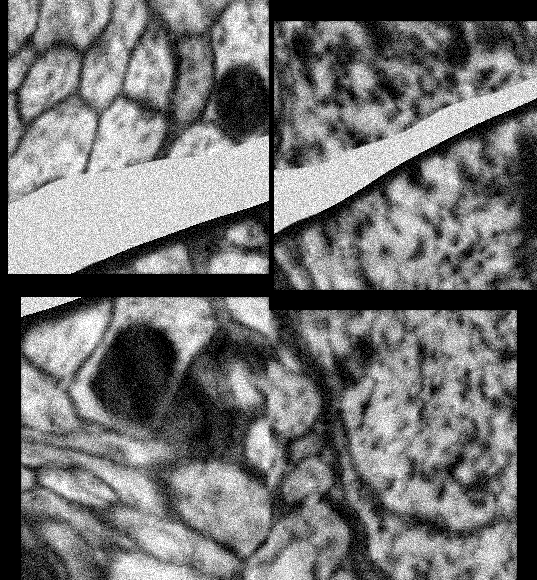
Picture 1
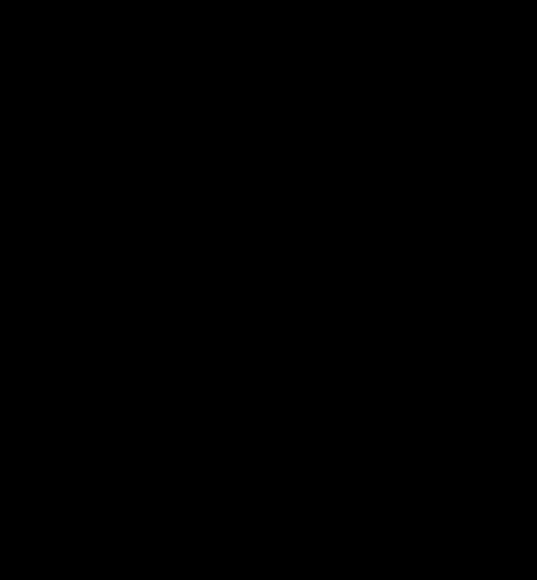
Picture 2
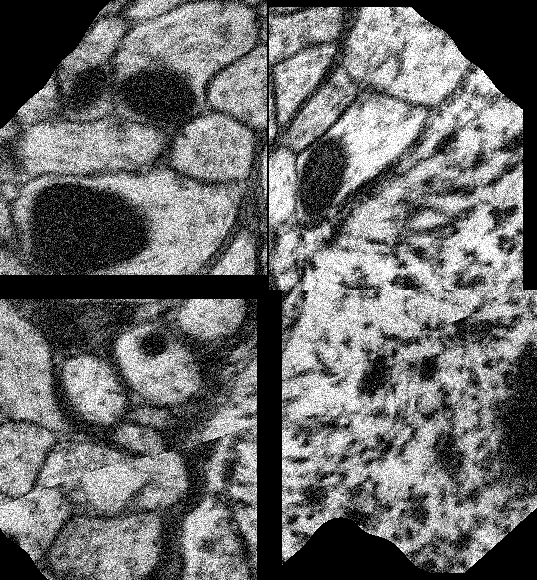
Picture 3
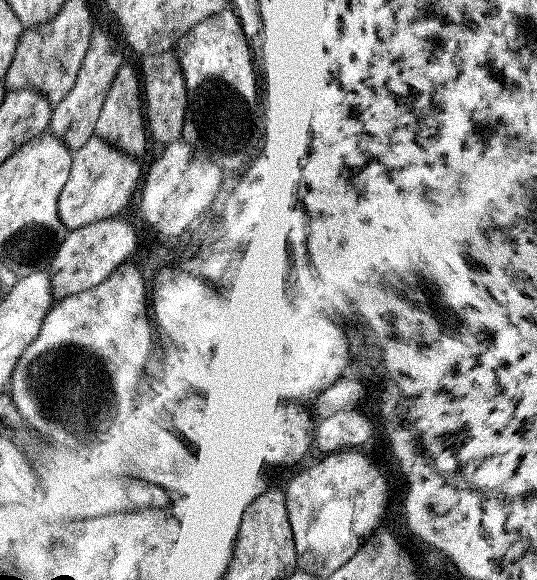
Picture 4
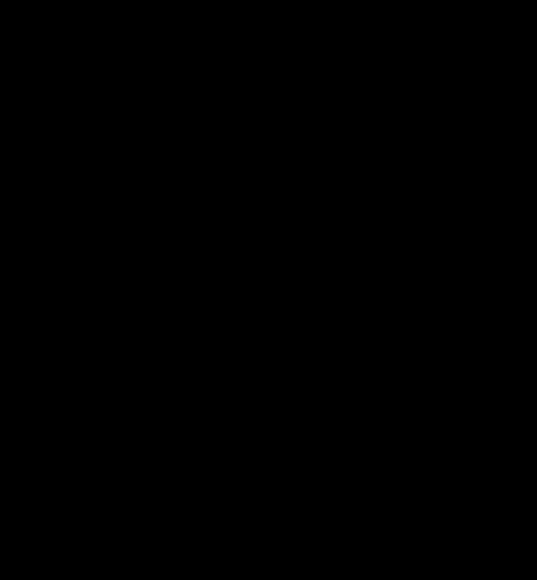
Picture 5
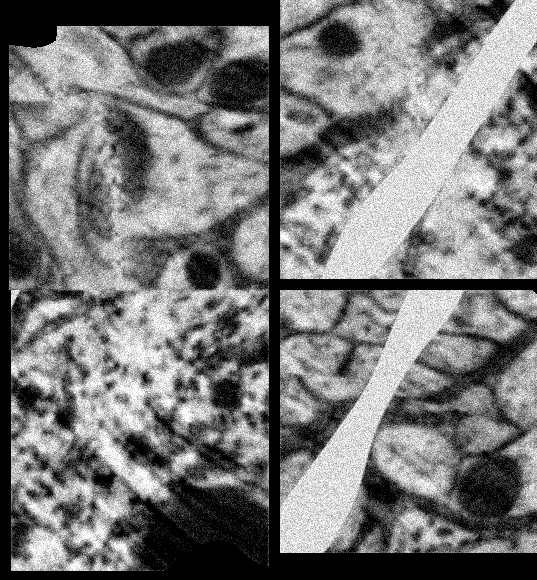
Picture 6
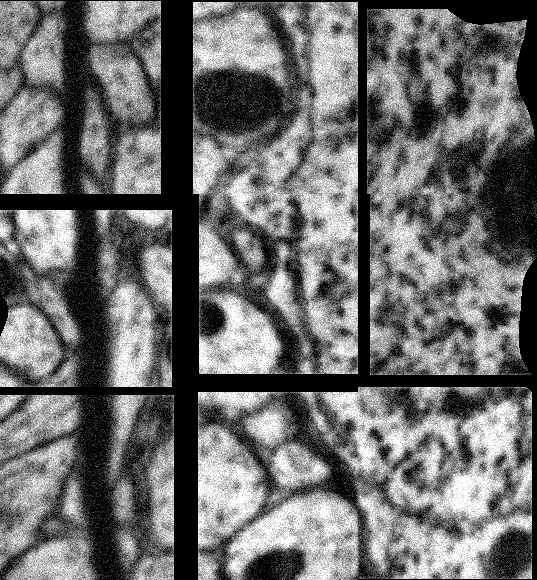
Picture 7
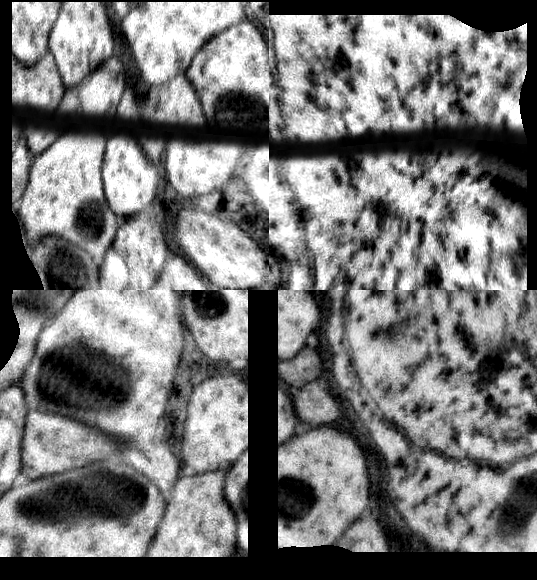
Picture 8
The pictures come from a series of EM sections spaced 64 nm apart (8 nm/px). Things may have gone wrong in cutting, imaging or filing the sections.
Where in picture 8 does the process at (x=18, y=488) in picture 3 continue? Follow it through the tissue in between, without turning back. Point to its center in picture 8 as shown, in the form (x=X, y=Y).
(x=199, y=528)

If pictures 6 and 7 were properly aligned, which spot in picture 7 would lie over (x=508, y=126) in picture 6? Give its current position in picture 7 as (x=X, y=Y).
(x=364, y=397)

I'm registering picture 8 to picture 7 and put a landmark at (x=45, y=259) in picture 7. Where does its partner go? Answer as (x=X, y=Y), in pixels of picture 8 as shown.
(x=44, y=216)

